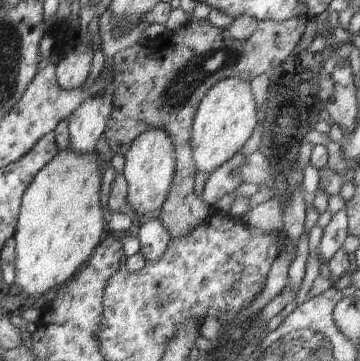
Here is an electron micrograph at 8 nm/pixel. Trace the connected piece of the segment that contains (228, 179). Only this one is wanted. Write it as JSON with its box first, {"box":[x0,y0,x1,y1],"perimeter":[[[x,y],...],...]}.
{"box":[199,152,244,207],"perimeter":[[[239,152],[229,158],[221,167],[214,169],[206,184],[203,192],[199,196],[203,203],[211,207],[227,193],[235,191],[242,184],[240,180],[240,165],[243,163],[244,156]]]}

